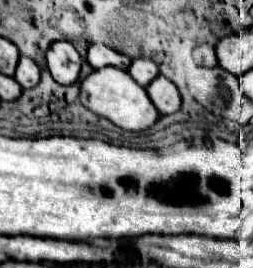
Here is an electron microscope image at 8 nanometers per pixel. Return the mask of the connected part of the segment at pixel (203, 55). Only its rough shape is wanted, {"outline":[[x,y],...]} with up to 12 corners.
{"outline":[[208,44],[194,50],[194,60],[200,66],[216,66],[214,48]]}

